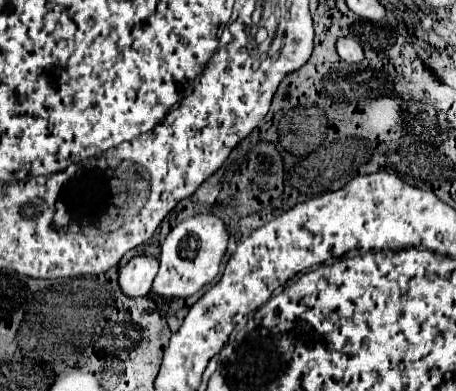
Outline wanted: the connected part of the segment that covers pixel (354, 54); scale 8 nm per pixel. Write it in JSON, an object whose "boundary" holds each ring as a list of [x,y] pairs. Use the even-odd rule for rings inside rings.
{"boundary":[[[339,38],[339,42],[337,42],[337,54],[339,54],[347,64],[359,64],[359,62],[363,62],[363,58],[365,58],[363,48],[361,48],[353,38]]]}

